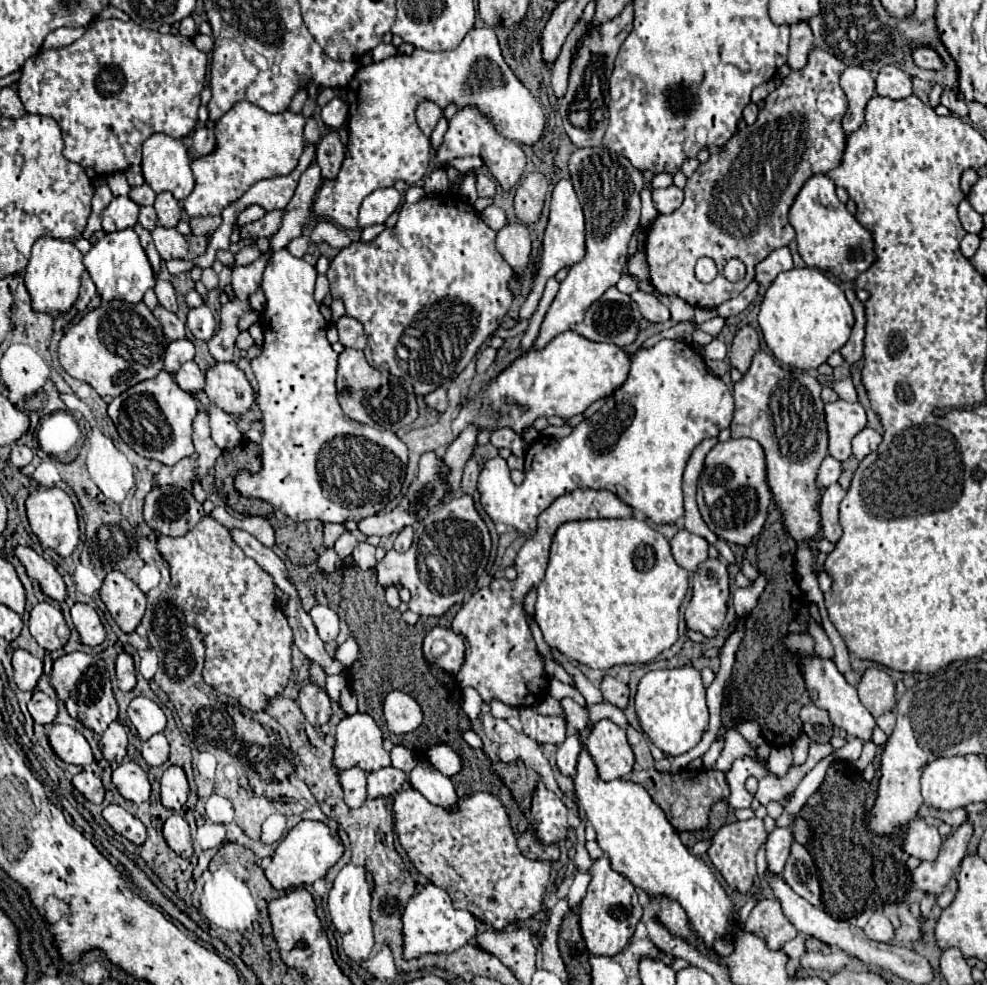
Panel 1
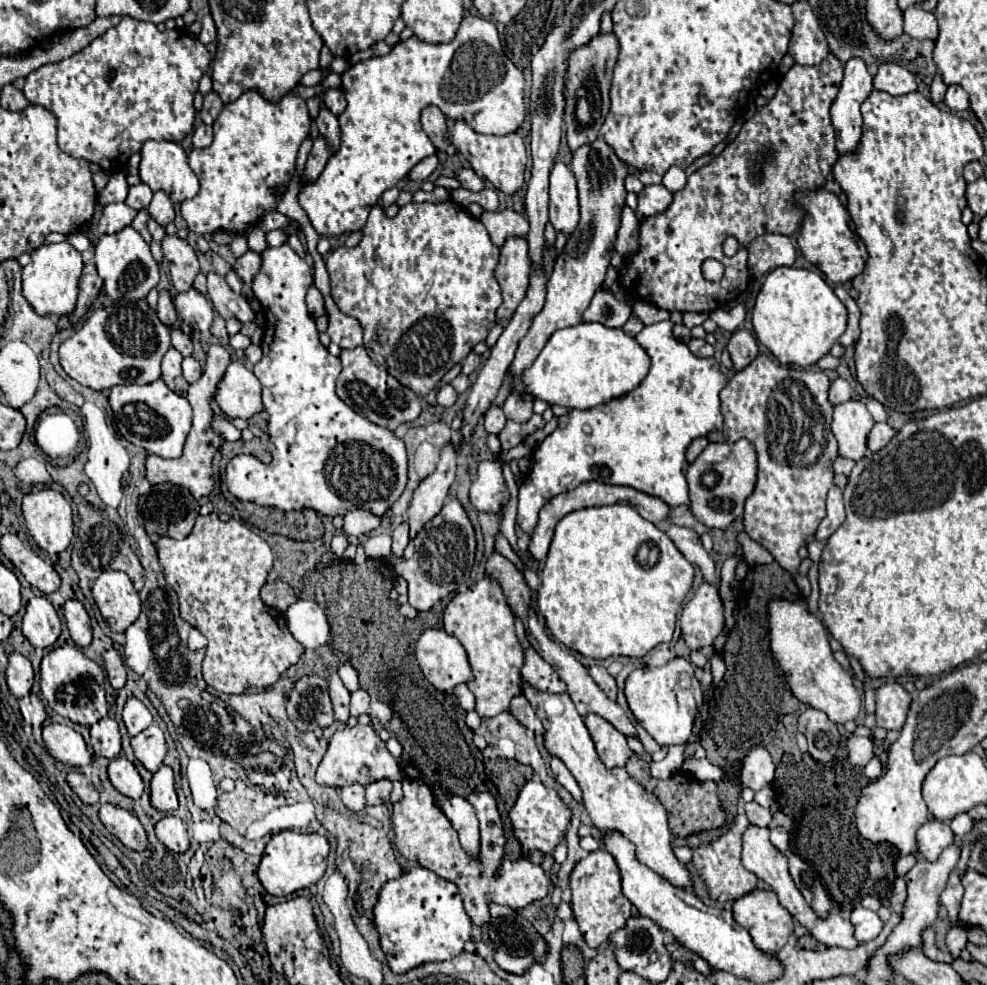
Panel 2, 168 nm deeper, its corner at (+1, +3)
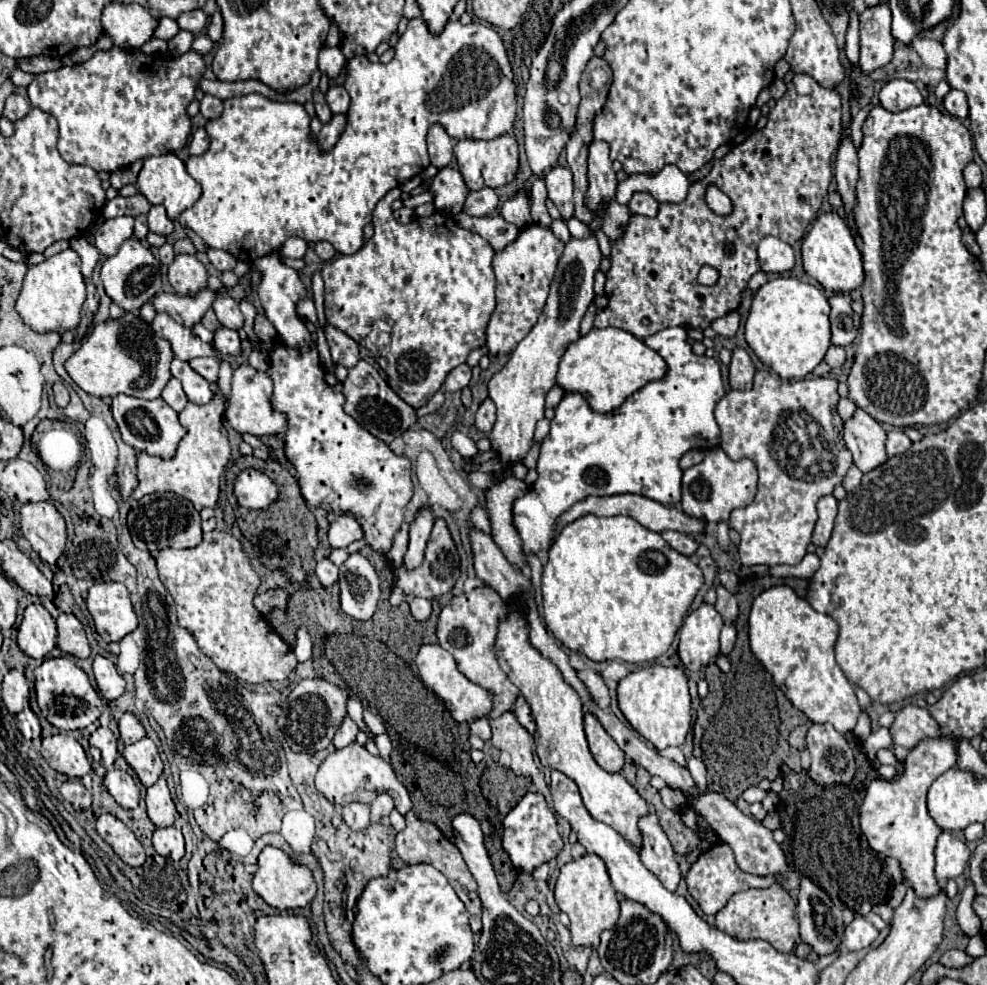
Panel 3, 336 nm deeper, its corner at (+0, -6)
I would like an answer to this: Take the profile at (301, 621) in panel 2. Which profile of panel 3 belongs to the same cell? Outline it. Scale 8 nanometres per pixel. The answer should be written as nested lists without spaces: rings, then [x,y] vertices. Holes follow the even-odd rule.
[[[300,627],[296,637],[298,637],[298,641],[294,645],[294,655],[296,655],[298,663],[308,661],[312,657],[312,641],[310,641],[310,635],[308,635],[308,631],[304,627]]]

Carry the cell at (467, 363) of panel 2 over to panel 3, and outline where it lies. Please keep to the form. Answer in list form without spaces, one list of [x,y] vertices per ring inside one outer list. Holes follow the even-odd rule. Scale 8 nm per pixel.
[[[466,363],[458,365],[454,371],[450,371],[450,375],[446,375],[444,381],[444,391],[462,391],[464,387],[468,387],[470,383],[470,367]]]

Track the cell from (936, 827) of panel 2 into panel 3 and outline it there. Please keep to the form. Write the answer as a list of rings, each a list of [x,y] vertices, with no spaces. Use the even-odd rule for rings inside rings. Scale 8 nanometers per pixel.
[[[942,831],[936,845],[936,879],[954,879],[964,873],[970,851],[962,839]]]

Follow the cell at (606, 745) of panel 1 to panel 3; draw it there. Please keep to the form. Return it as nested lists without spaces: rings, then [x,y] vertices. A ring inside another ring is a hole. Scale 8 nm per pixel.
[[[590,711],[584,713],[584,733],[586,733],[588,747],[590,747],[590,753],[592,753],[594,761],[602,769],[606,769],[610,773],[618,773],[624,765],[624,751],[606,733],[606,729],[600,725],[596,715],[592,715]]]

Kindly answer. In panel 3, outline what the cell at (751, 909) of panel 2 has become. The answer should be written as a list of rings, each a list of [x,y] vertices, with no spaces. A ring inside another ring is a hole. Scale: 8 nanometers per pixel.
[[[774,883],[766,889],[748,889],[734,893],[730,901],[716,913],[716,929],[740,941],[764,939],[772,943],[780,953],[790,953],[798,939],[798,921],[794,917],[794,911],[796,903],[790,893],[780,883]]]

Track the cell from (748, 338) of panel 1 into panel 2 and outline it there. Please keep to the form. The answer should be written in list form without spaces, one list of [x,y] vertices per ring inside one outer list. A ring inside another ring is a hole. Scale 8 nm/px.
[[[739,328],[739,330],[733,332],[733,336],[729,338],[727,350],[731,354],[731,360],[733,360],[735,370],[743,370],[759,354],[755,336],[751,332],[747,332],[745,328]]]

